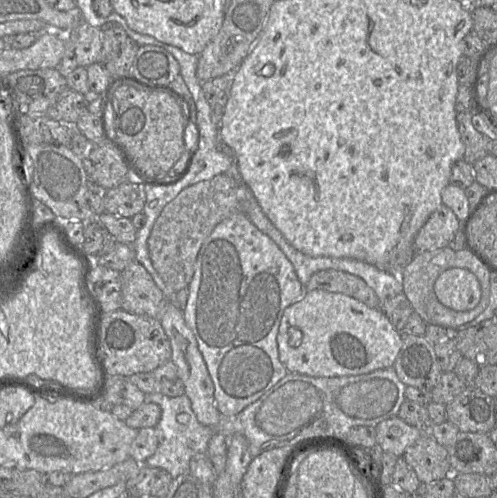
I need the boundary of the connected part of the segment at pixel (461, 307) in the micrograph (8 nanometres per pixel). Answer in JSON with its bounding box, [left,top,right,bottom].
[434,268,481,311]

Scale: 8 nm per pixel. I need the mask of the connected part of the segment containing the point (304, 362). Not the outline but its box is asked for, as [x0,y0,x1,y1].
[277,290,402,377]

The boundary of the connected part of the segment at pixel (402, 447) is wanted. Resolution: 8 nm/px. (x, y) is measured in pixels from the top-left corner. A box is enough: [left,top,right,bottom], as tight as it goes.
[375,417,423,457]

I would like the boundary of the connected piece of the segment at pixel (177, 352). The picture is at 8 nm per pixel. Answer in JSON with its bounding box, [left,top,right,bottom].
[160,299,222,428]

